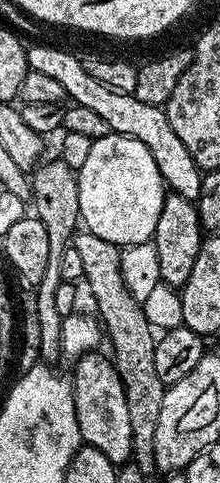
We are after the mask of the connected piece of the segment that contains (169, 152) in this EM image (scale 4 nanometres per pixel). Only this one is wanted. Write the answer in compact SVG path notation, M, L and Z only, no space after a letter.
M26 46L27 67L51 80L57 80L60 88L64 88L66 98L74 101L76 105L91 110L102 122L107 122L109 129L116 134L126 134L129 138L140 140L148 152L152 152L152 160L156 160L156 168L160 168L160 176L169 193L184 196L184 200L197 203L202 191L203 171L198 169L196 160L188 153L188 148L180 141L180 136L172 132L172 124L168 124L168 116L161 106L141 103L132 94L121 94L88 76L84 72L81 57L76 53L69 54L58 46Z

